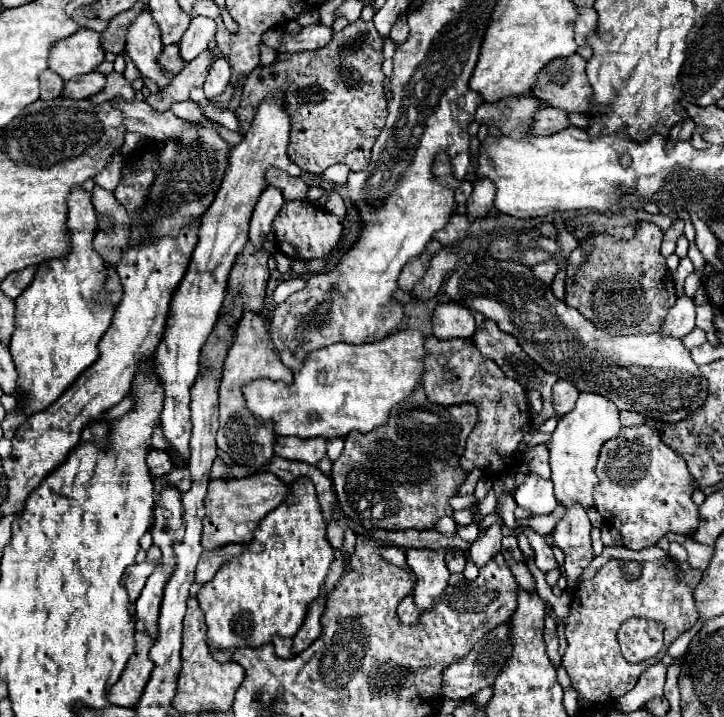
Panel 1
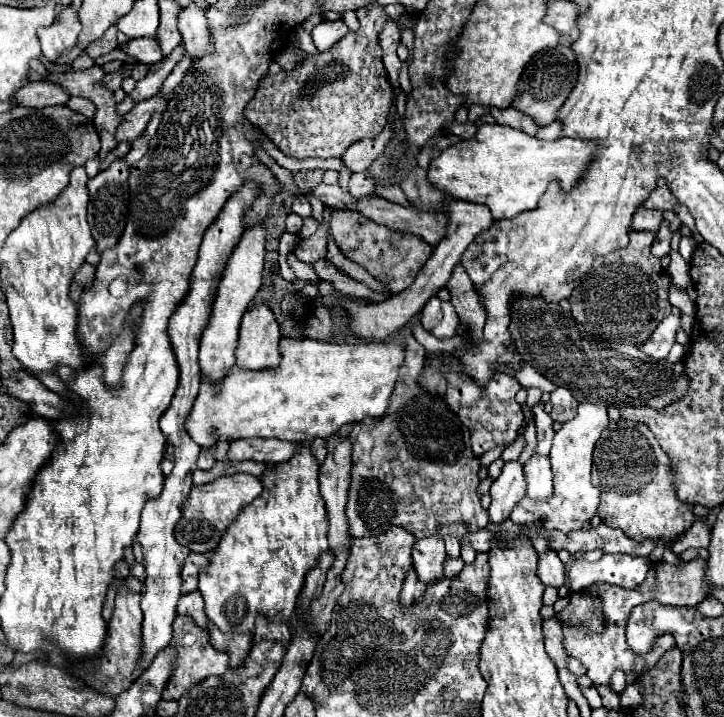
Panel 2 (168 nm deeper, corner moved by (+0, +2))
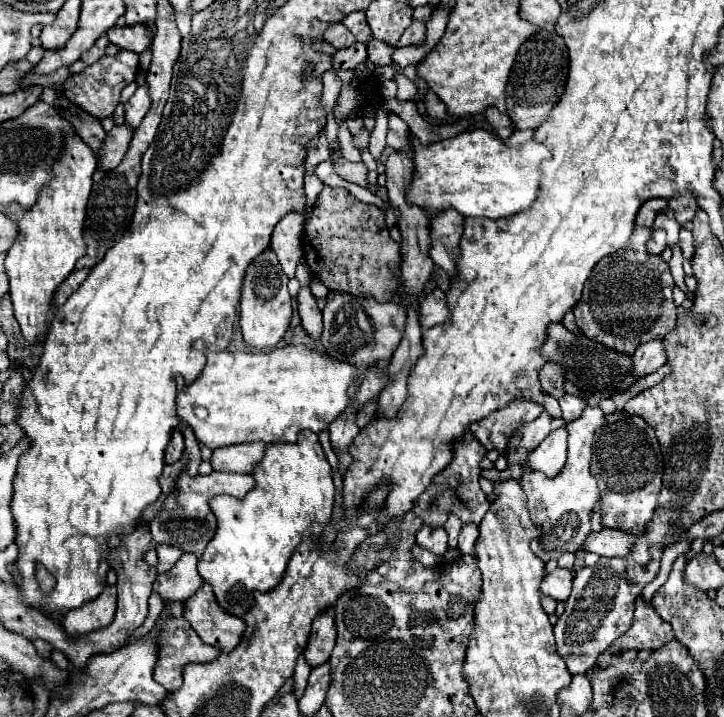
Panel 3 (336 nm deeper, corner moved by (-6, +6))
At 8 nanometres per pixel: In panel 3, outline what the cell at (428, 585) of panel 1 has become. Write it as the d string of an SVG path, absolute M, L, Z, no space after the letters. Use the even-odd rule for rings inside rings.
M423 526L417 532L417 544L421 544L423 548L435 552L435 554L443 554L449 544L447 544L447 532L443 528L431 528L431 526Z

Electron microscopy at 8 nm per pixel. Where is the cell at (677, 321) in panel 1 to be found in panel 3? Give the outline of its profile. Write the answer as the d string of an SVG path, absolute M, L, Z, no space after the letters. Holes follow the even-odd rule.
M661 340L645 342L645 344L637 346L637 350L633 354L633 376L643 378L643 376L659 370L663 364L665 364L665 354L663 354Z

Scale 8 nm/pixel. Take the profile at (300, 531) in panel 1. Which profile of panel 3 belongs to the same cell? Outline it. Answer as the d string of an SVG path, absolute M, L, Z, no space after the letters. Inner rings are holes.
M301 432L295 444L265 444L265 454L261 462L255 464L251 474L255 478L255 486L247 492L245 498L239 500L233 496L213 496L209 500L211 512L217 516L217 532L199 560L201 578L213 586L219 606L233 616L243 616L253 606L255 590L273 590L281 582L303 530L313 524L317 532L323 530L331 518L335 496L331 466L315 432Z

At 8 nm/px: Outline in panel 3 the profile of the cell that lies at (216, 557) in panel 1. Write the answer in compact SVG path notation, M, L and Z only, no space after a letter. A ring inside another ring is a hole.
M183 554L173 570L157 574L153 582L153 592L157 592L165 604L183 602L193 596L203 582L197 572L197 562L199 558L195 554Z

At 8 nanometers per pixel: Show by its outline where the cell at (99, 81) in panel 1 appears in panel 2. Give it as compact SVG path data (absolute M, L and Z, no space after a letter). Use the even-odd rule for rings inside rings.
M31 82L31 86L25 86L19 90L19 106L31 106L31 108L45 108L53 104L67 104L69 92L63 86L57 86L55 82Z

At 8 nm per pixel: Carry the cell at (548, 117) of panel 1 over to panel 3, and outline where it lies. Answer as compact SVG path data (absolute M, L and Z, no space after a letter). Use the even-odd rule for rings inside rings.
M487 108L485 110L485 118L487 118L489 126L493 128L493 134L497 134L497 138L501 138L501 140L509 138L515 132L513 124L509 122L509 116L497 112L497 108Z

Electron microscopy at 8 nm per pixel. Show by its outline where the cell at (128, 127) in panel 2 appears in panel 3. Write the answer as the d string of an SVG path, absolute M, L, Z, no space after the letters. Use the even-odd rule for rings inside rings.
M125 124L113 126L113 130L107 132L103 146L99 150L99 162L97 162L97 168L101 172L109 172L121 164L127 148L129 148L131 136L133 136L133 130Z

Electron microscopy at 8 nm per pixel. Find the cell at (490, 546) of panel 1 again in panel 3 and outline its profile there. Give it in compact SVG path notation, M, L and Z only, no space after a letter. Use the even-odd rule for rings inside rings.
M543 412L541 416L537 416L535 420L531 422L525 422L519 426L521 430L521 448L513 454L509 454L509 464L521 464L523 468L527 468L523 464L523 458L527 458L527 454L553 430L553 428L561 428L566 426L566 422L563 418L553 418L551 414Z

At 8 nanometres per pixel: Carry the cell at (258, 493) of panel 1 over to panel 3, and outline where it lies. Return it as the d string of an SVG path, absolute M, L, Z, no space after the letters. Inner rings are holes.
M211 472L207 476L197 474L195 478L191 478L189 474L181 474L175 480L175 490L177 490L177 502L179 508L177 510L161 510L157 512L151 522L151 536L155 544L169 544L175 548L181 548L183 552L191 552L201 556L205 546L209 544L209 540L215 534L215 516L209 510L209 498L217 496L217 494L229 494L235 498L243 498L249 488L253 488L253 476L251 474L229 474L229 472Z

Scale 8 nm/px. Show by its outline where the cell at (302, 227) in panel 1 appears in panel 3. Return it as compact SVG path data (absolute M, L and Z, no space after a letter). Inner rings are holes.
M325 186L321 194L317 196L313 212L303 228L303 260L309 266L311 274L317 280L321 280L321 284L327 286L331 292L353 294L353 296L375 298L379 302L387 302L393 298L395 288L399 286L401 252L399 252L399 244L391 240L389 230L383 224L381 208L359 202L355 196L351 196L343 188Z

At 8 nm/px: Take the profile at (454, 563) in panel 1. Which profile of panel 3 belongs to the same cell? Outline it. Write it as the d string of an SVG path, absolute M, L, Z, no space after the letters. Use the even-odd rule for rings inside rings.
M449 514L447 522L443 524L443 528L445 528L447 534L449 534L449 546L451 546L451 548L457 548L457 536L459 536L461 524L463 524L463 522L461 522L457 516L453 516L453 514Z

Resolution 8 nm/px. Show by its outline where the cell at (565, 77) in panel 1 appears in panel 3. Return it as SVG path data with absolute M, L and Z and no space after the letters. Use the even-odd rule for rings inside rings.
M539 30L529 40L525 40L517 52L515 64L509 74L509 82L505 88L505 104L507 114L515 126L515 130L527 130L539 126L551 112L551 108L559 102L561 92L567 82L569 56L567 46L559 34Z

